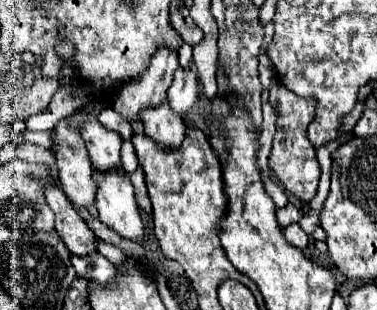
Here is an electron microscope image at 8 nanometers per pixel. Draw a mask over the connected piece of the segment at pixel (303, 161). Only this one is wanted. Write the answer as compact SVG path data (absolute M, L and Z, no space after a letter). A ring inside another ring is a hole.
M274 82L270 86L270 104L280 112L280 116L278 116L278 132L274 138L274 146L272 146L272 154L268 158L268 164L274 172L274 176L278 178L278 182L290 194L294 194L302 202L312 200L316 196L318 180L320 180L316 150L306 138L306 128L314 120L314 102L300 98L296 94L290 94L290 90L286 90L286 86Z

